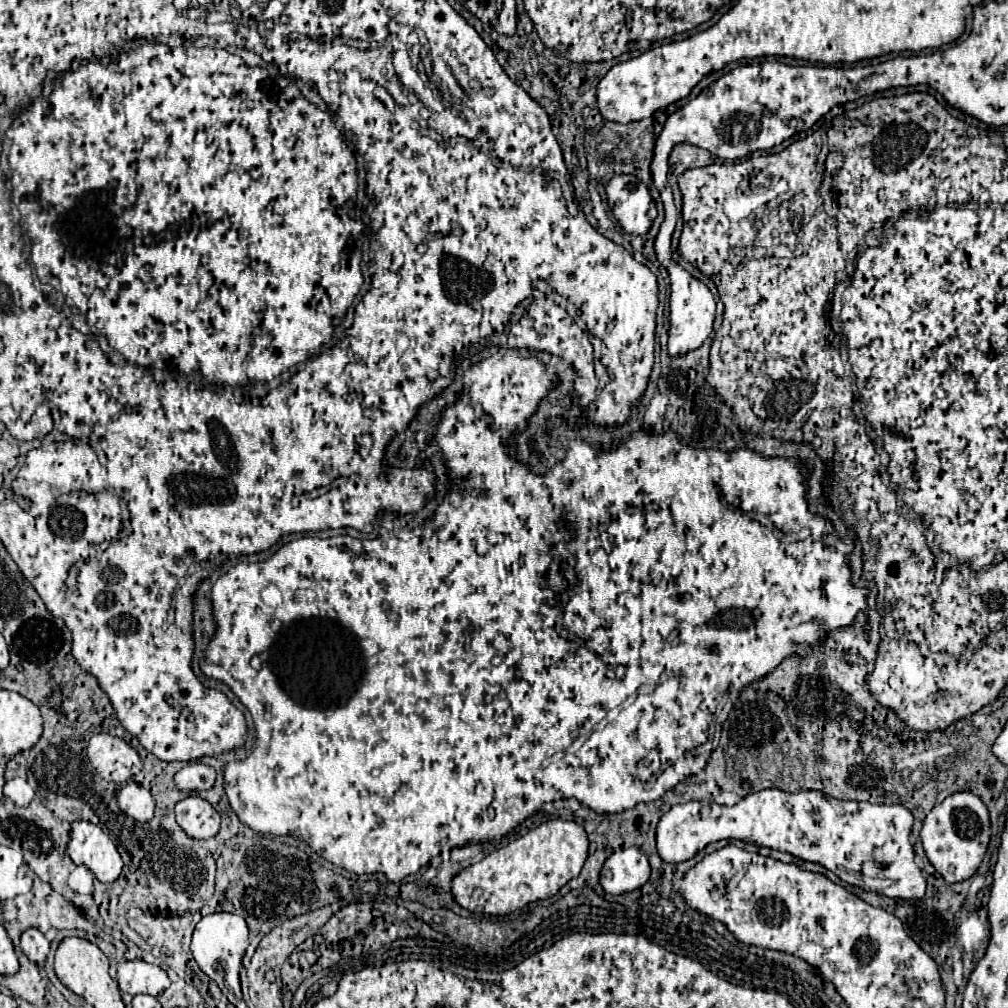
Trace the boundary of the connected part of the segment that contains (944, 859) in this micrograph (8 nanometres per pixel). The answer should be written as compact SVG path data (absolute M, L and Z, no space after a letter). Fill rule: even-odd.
M957 792L947 796L941 804L937 804L925 818L921 828L921 842L929 862L935 870L945 878L945 882L955 884L971 878L987 850L991 838L991 824L985 804L979 796L971 792Z

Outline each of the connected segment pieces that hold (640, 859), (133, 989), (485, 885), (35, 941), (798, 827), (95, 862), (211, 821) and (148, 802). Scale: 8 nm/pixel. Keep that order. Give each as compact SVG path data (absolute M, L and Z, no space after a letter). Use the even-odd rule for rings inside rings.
M639 846L615 852L601 870L601 884L609 894L625 894L641 888L649 880L651 868L647 854Z
M143 960L121 962L117 970L117 982L121 992L135 994L149 994L157 996L169 988L169 976L155 964L147 964Z
M549 820L533 830L529 830L523 838L509 842L505 848L491 852L487 858L483 858L481 862L465 868L459 876L455 876L453 880L453 896L455 900L469 912L475 910L483 910L485 914L493 914L493 916L501 916L501 914L511 914L515 910L521 910L523 906L537 902L537 900L547 900L551 896L555 896L569 880L577 878L585 860L587 860L587 852L589 852L589 840L587 834L583 830L583 826L569 822L569 820ZM481 888L481 896L475 898L473 892Z
M31 928L21 936L21 950L33 964L45 964L45 958L49 954L49 942L39 930Z
M767 788L745 796L735 806L719 806L715 802L687 802L673 806L657 824L657 850L669 864L679 864L695 858L707 844L719 840L741 840L773 850L789 852L795 858L821 864L823 868L837 874L845 884L863 888L889 898L919 900L925 896L925 878L913 860L913 846L909 844L909 832L913 826L913 814L905 806L851 802L825 796L815 790L801 790L789 794L777 788Z
M85 820L71 824L67 854L75 864L87 866L105 884L115 882L123 868L123 860L111 838L99 826Z
M189 796L177 802L175 816L189 838L207 840L219 832L219 812L199 796Z
M127 782L119 794L117 794L117 800L119 800L119 808L139 820L139 822L149 822L153 818L153 812L155 812L155 800L151 796L151 792L135 782Z

